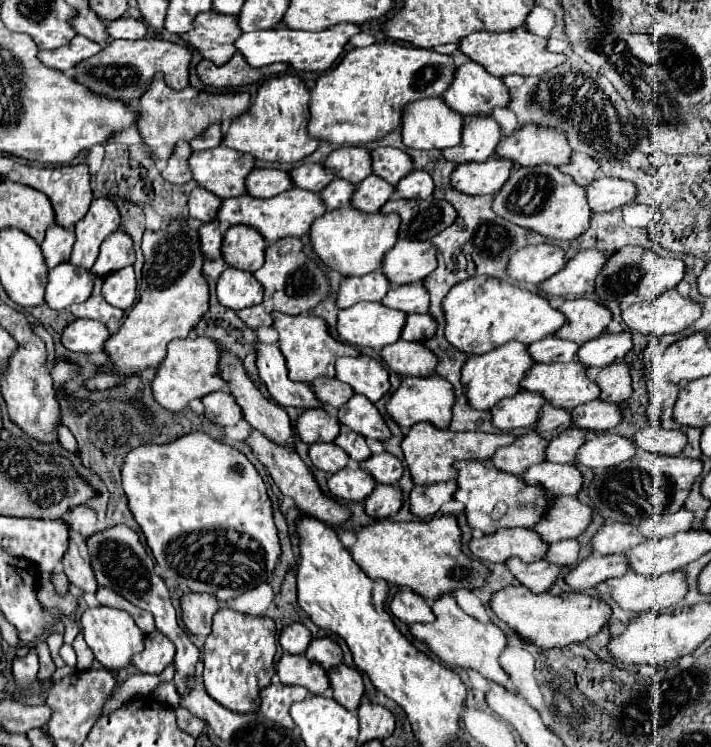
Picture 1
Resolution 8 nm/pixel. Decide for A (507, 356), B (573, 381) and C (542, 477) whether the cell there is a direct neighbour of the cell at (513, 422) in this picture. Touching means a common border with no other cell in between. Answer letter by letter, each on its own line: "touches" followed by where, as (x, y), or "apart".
A: touches (504, 398)
B: touches (537, 392)
C: apart

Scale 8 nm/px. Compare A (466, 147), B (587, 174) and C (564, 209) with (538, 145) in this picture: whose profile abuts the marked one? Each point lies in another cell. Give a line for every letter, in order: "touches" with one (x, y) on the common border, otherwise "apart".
A: touches (497, 145)
B: touches (568, 162)
C: touches (538, 164)

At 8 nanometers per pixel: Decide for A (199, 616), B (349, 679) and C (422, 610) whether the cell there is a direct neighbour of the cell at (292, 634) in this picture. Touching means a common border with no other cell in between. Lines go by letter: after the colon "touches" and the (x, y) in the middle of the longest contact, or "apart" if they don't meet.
A: apart
B: apart
C: apart

